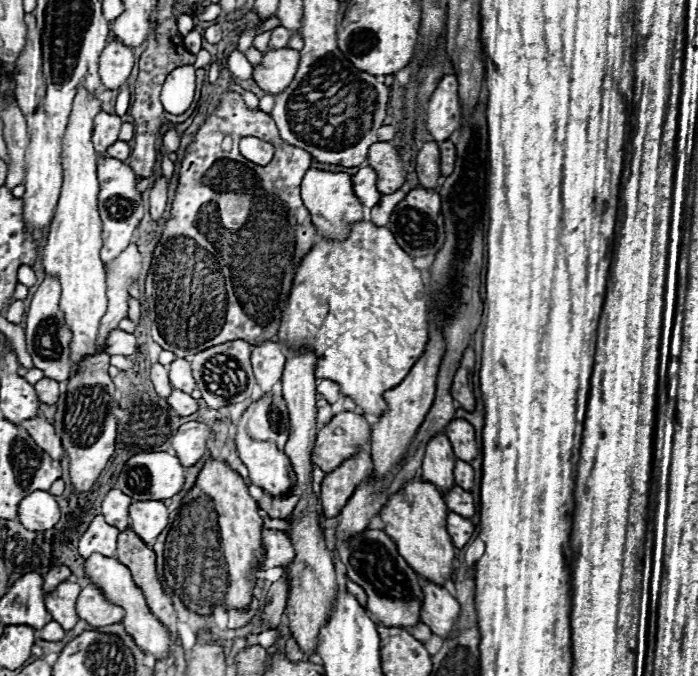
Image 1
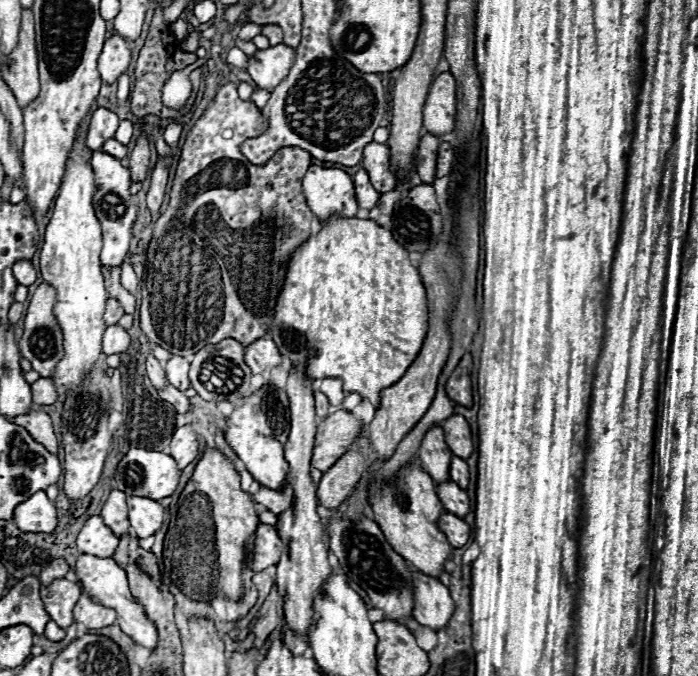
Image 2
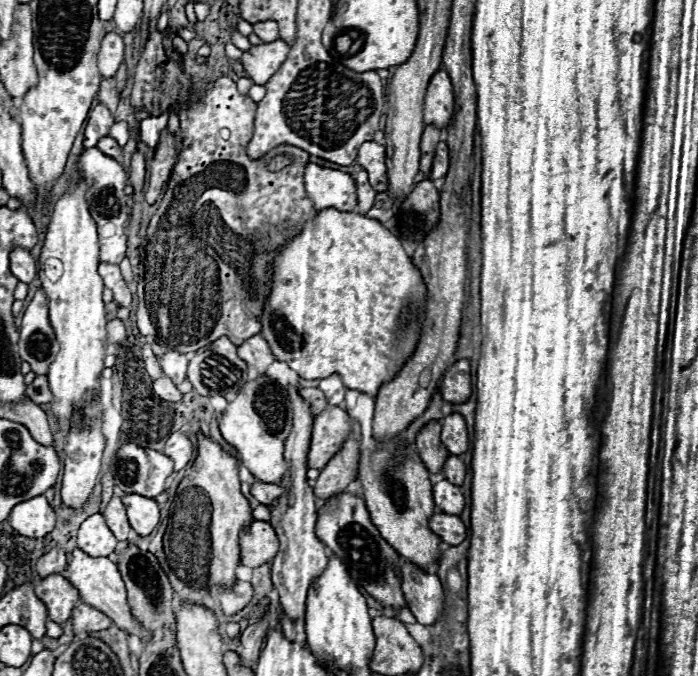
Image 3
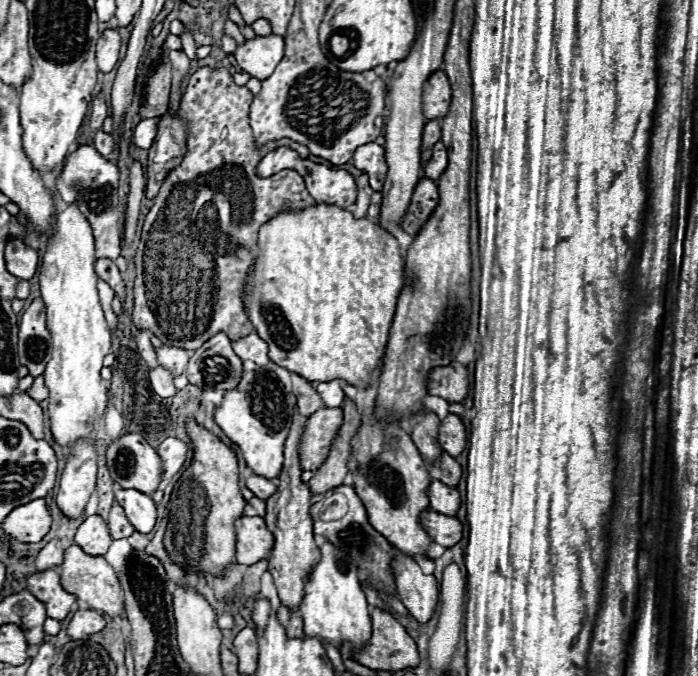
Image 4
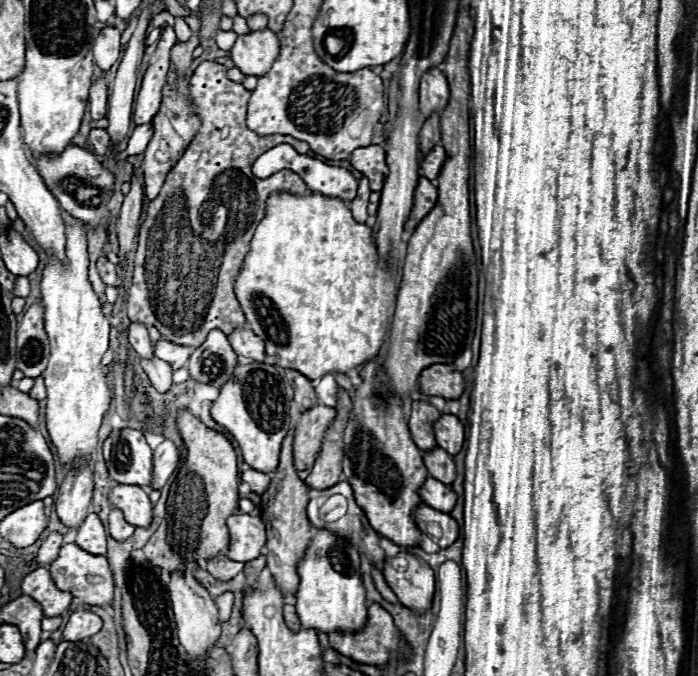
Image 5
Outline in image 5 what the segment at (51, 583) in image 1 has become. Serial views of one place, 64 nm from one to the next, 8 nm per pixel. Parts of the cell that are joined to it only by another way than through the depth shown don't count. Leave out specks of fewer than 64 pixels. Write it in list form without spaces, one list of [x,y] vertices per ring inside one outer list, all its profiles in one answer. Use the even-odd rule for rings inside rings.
[[[52,532],[52,534],[42,542],[42,546],[40,546],[38,554],[36,554],[36,562],[38,562],[40,566],[52,564],[52,562],[58,558],[60,548],[62,548],[62,534]]]

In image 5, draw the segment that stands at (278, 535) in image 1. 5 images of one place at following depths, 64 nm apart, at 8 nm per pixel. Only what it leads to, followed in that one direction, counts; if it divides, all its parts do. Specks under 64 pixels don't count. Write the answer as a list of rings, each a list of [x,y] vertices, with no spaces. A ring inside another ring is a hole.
[[[234,514],[228,518],[230,548],[228,558],[234,562],[252,562],[266,546],[266,528],[260,516]]]

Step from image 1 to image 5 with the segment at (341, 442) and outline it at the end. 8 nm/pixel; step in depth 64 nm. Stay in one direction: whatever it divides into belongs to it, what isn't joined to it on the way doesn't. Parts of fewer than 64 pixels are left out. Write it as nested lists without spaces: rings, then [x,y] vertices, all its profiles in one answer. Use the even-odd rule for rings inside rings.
[[[314,406],[304,412],[296,424],[294,436],[294,466],[296,470],[310,470],[322,450],[326,430],[336,420],[336,410],[328,406]]]

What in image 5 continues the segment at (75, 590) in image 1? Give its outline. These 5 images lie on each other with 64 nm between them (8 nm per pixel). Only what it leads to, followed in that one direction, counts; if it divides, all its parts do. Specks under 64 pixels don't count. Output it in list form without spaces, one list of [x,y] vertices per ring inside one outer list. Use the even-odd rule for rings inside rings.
[[[38,568],[26,576],[22,580],[22,594],[34,598],[42,606],[46,616],[62,616],[70,608],[74,598],[70,592],[56,588],[48,568]]]

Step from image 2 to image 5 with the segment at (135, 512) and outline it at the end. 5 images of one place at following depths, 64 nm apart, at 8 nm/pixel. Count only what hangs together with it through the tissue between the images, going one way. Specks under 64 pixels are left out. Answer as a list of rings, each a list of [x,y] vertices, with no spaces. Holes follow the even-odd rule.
[[[118,484],[110,492],[110,502],[114,504],[114,508],[120,508],[124,512],[128,524],[138,528],[150,528],[152,502],[148,500],[148,494],[140,486]]]

